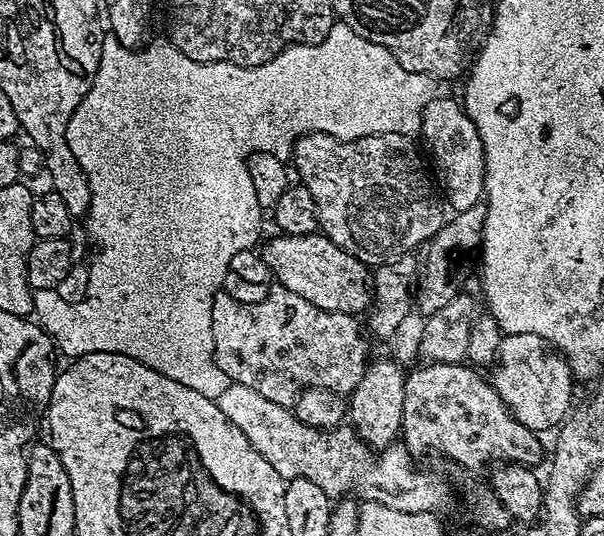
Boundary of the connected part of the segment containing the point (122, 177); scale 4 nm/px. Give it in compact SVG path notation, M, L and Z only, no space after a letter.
M335 22L332 30L328 30L328 38L324 42L289 45L260 66L240 66L223 60L205 64L188 58L188 54L184 54L169 42L149 44L139 48L126 48L113 34L103 39L100 66L96 70L92 90L88 90L88 94L84 94L84 102L76 106L66 131L68 146L76 162L80 162L90 183L90 209L85 214L84 223L91 242L98 247L98 253L95 254L94 261L89 261L88 264L88 294L78 303L68 303L64 302L64 298L61 298L55 288L35 289L32 314L35 321L49 334L57 351L66 355L66 358L77 358L90 353L124 354L125 357L134 358L142 365L216 402L232 381L216 366L214 360L212 302L216 294L222 291L224 274L228 270L228 262L232 262L232 254L251 251L259 243L258 235L262 232L264 209L256 198L254 180L250 177L250 157L256 152L270 152L273 156L289 157L298 138L309 136L311 132L323 132L335 136L337 140L359 140L365 136L399 130L406 134L417 133L422 127L424 106L428 106L428 102L436 95L436 81L428 74L404 70L404 66L396 62L396 58L388 49L376 42L360 38L356 30L341 22Z

